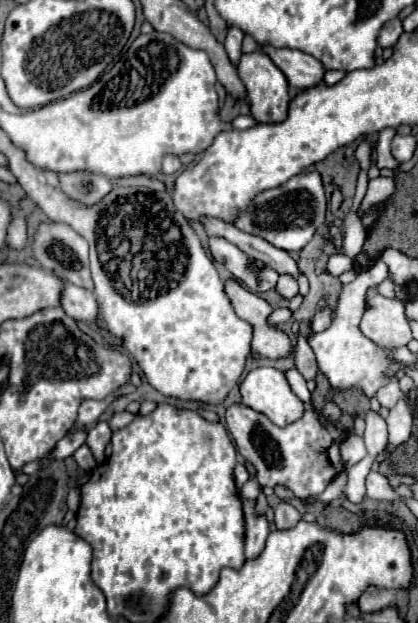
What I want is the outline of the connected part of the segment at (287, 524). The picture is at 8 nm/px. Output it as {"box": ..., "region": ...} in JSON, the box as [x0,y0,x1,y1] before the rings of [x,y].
{"box":[275,500,301,528],"region":[[[283,500],[275,508],[275,524],[277,524],[277,528],[293,528],[299,520],[301,520],[301,514],[297,512],[297,508],[293,504]]]}

